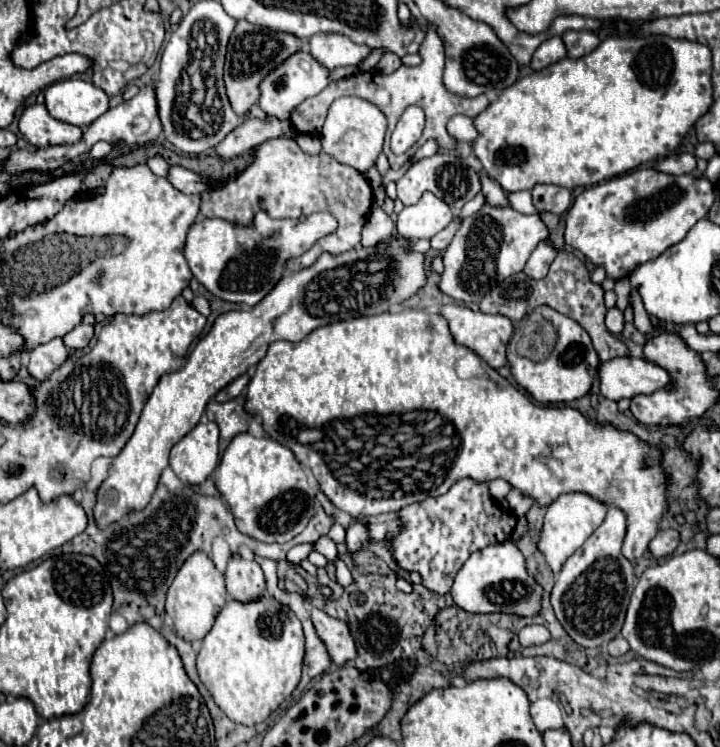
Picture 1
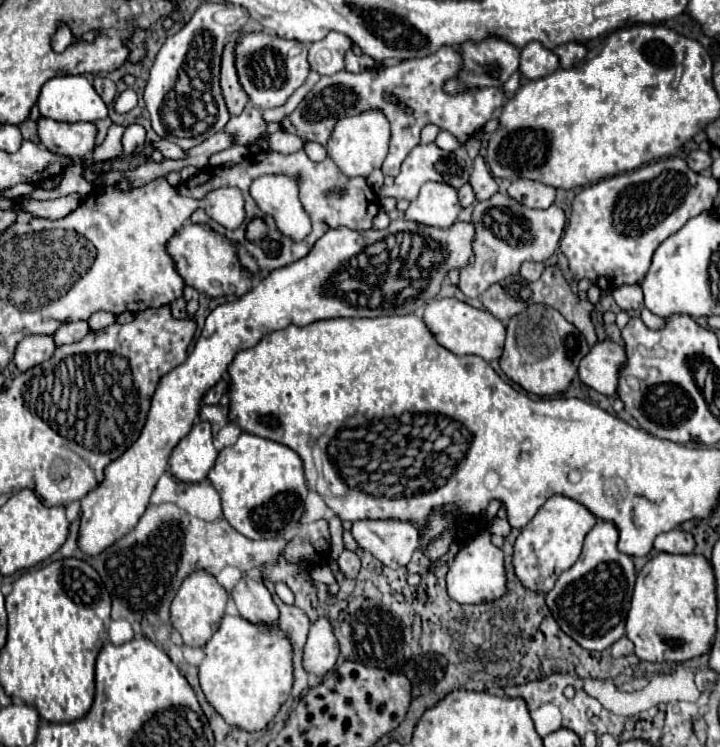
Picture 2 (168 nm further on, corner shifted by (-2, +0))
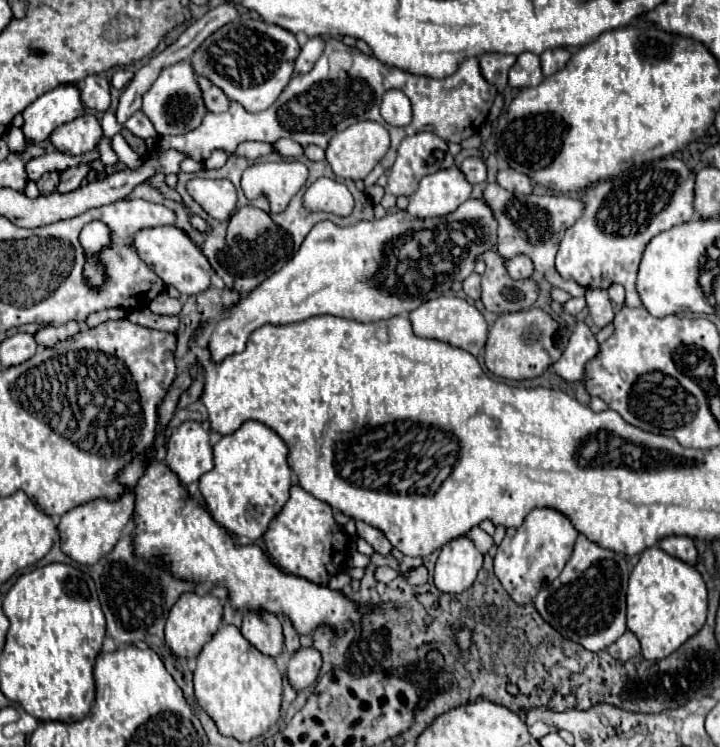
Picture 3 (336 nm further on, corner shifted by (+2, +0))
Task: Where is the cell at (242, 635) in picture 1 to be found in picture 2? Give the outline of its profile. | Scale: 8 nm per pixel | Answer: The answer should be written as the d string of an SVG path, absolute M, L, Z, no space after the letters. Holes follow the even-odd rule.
M225 615L217 633L203 647L205 657L199 665L199 683L205 699L213 709L225 719L225 723L239 727L243 731L261 731L277 715L279 707L287 701L293 685L293 665L291 665L291 645L283 631L273 625L253 625L243 617Z

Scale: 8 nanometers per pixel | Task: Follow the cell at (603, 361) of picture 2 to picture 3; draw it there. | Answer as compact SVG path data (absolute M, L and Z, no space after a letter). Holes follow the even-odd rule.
M577 323L567 349L553 369L565 381L585 381L585 365L597 357L597 353L599 341L595 339L595 333L585 323Z

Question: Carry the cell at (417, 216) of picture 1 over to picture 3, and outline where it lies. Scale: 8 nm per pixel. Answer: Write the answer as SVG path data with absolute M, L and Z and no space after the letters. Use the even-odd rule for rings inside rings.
M457 167L425 175L417 191L409 197L407 211L415 217L445 217L465 203L471 195L471 185Z

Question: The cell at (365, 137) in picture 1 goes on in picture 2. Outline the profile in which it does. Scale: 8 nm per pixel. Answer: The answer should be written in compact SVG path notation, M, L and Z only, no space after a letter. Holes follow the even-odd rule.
M369 111L369 113L359 113L353 117L345 117L337 123L329 143L327 143L327 155L337 163L341 173L355 177L367 177L373 169L379 169L383 165L383 159L389 149L389 121L385 121L385 115L381 111Z

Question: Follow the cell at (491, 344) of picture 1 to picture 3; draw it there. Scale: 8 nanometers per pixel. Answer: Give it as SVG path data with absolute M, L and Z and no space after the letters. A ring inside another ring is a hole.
M437 297L433 301L425 301L421 307L417 307L411 315L409 315L411 323L413 323L413 331L417 337L421 339L437 339L437 341L445 341L447 345L459 347L469 351L471 355L481 355L485 349L485 341L487 341L487 333L489 333L489 325L485 321L485 317L481 315L481 311L471 305L465 299L459 297Z

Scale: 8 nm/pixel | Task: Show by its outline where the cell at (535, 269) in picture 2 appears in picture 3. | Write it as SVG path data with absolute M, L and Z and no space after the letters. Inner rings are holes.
M525 255L513 257L511 261L505 263L505 267L507 267L507 271L509 271L509 275L511 275L513 279L529 279L529 277L533 275L533 263L531 263L531 259L525 257Z

